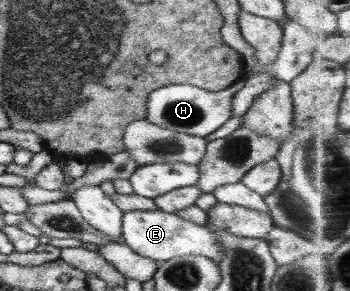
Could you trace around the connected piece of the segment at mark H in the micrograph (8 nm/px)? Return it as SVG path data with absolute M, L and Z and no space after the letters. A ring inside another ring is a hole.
M244 76L221 91L207 91L191 84L171 84L154 89L147 101L146 119L173 131L205 138L232 117L233 95L243 87L246 79Z

